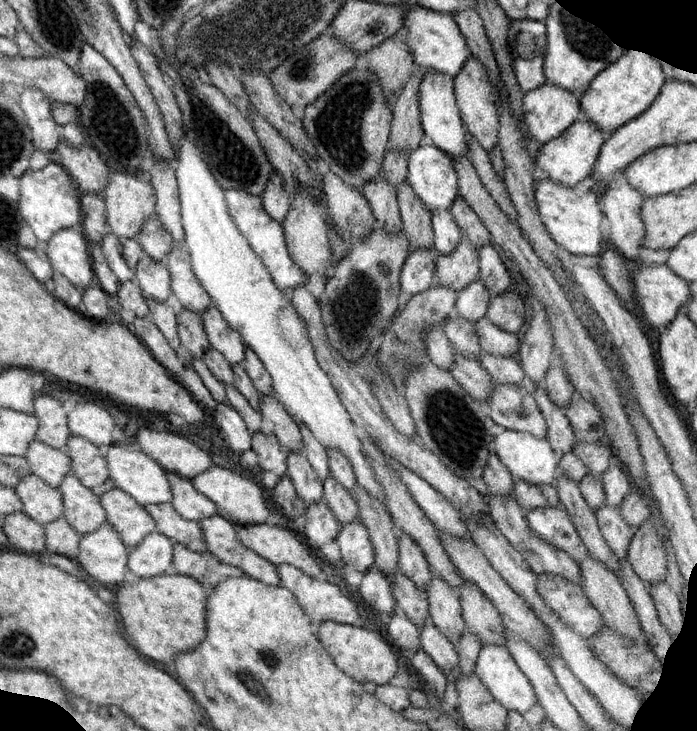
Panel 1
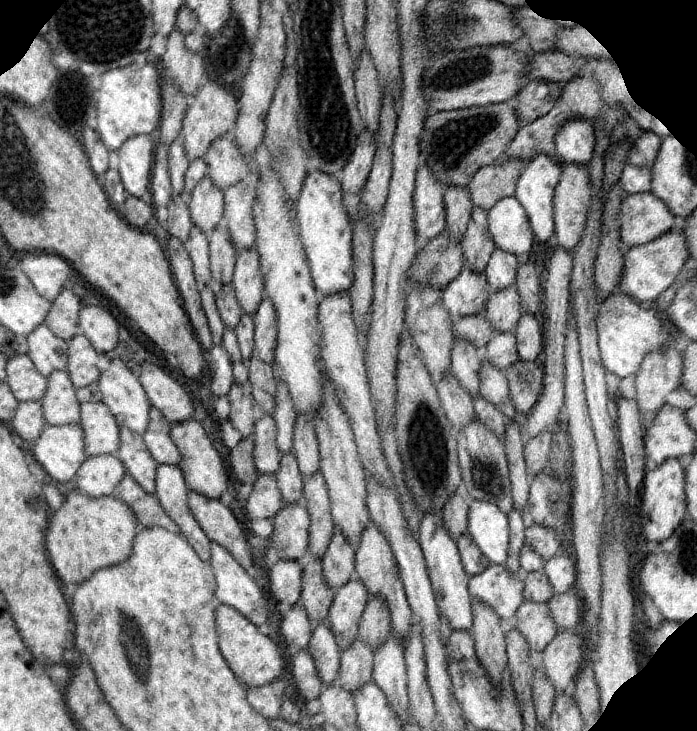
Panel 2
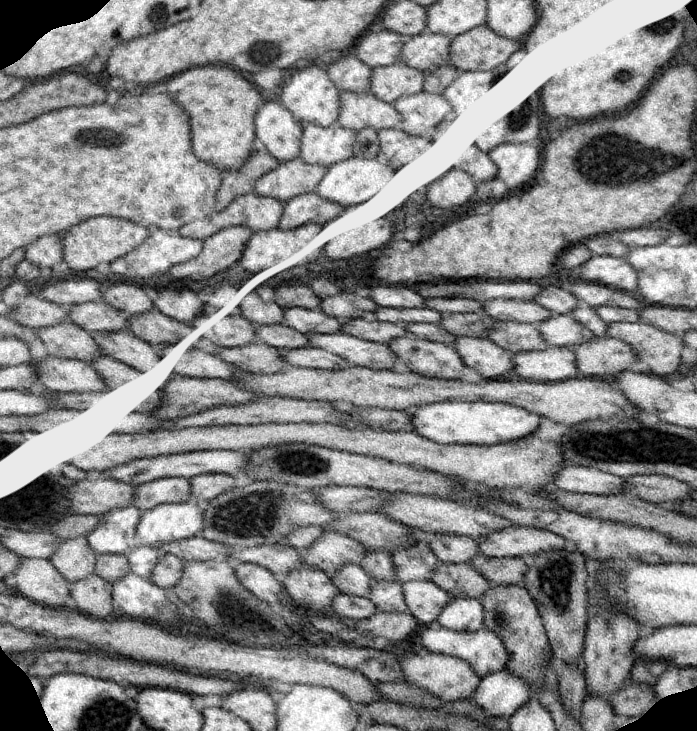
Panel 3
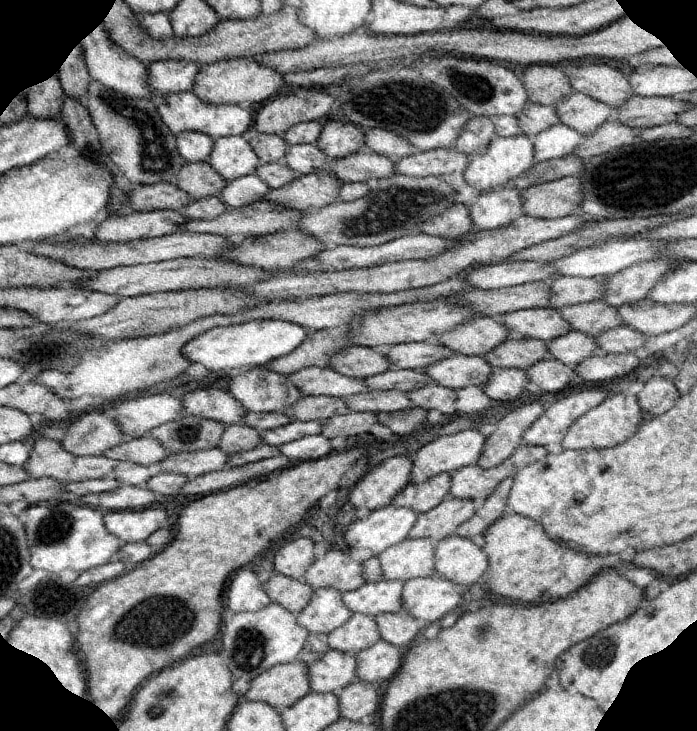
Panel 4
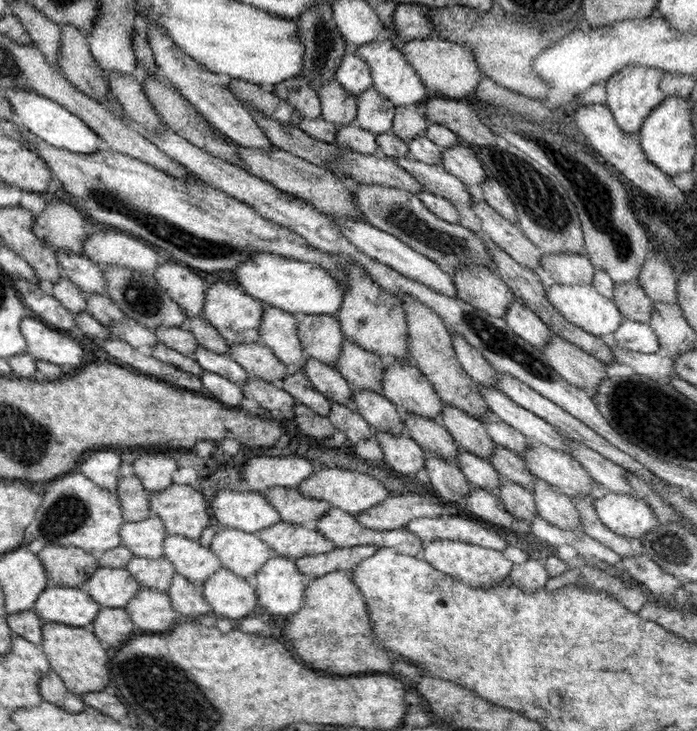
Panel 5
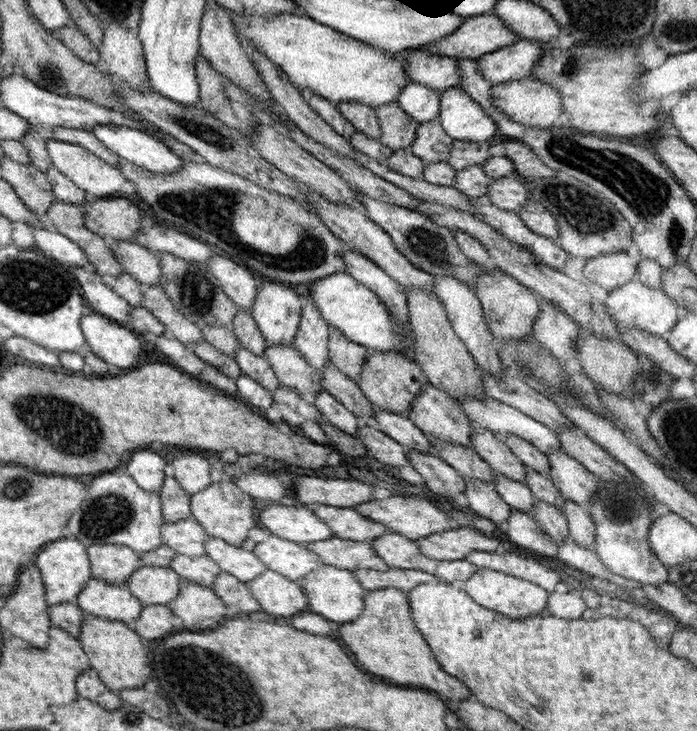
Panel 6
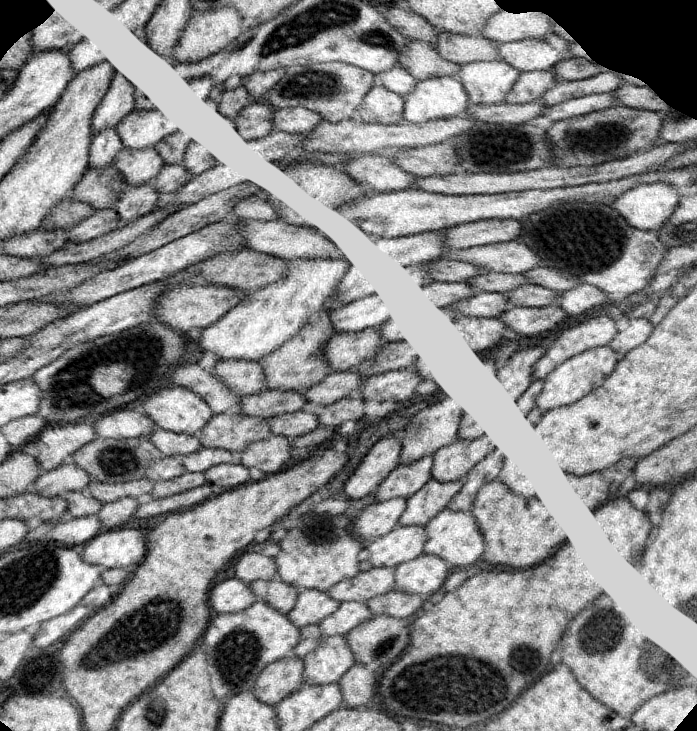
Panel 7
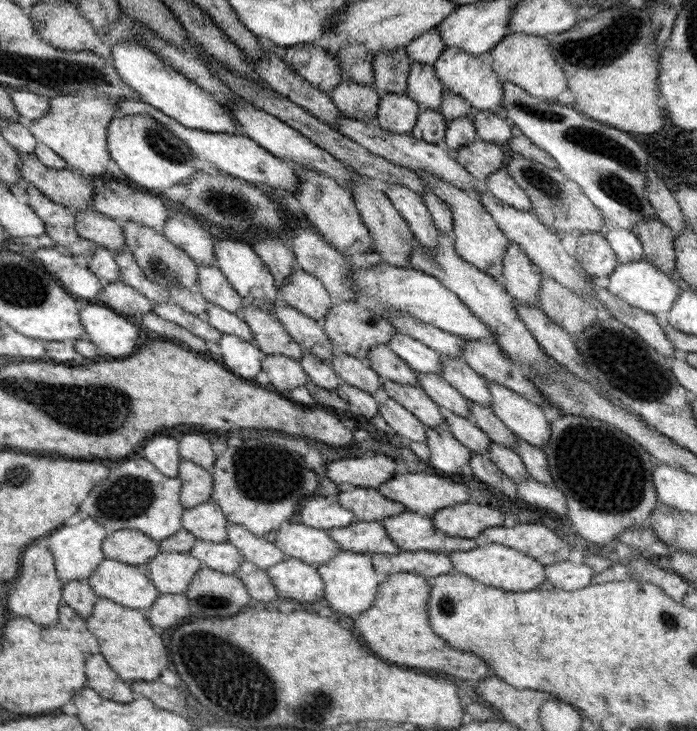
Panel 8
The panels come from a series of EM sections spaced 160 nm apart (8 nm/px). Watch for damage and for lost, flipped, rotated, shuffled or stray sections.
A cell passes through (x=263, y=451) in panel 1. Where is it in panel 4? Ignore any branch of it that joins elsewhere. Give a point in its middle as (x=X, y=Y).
(x=348, y=425)

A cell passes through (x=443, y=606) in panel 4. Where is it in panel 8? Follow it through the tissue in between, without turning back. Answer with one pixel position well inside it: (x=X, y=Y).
(x=296, y=581)

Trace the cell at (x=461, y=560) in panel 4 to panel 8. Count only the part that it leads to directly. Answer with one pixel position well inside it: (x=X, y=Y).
(x=352, y=584)

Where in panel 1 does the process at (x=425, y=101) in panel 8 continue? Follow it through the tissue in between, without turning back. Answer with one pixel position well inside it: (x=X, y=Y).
(x=448, y=235)

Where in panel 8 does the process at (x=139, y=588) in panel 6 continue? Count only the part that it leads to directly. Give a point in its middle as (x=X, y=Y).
(x=173, y=573)

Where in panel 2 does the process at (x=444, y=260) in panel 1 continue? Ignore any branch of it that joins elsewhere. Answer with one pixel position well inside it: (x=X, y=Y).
(x=504, y=313)

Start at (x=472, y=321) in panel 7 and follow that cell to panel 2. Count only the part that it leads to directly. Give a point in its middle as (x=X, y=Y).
(x=296, y=629)

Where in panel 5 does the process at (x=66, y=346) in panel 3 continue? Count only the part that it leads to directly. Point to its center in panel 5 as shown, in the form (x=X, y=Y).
(x=511, y=466)

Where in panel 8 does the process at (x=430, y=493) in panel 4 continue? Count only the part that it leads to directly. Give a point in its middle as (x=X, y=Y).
(x=369, y=505)

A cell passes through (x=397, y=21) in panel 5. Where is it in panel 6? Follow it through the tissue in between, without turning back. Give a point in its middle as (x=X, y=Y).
(x=515, y=62)

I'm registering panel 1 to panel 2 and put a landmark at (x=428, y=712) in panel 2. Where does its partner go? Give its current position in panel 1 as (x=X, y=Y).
(x=558, y=649)

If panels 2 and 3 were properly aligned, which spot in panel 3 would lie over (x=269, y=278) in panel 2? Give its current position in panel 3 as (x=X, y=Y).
(x=465, y=364)

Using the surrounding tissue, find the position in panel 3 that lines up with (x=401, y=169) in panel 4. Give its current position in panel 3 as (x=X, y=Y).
(x=262, y=553)

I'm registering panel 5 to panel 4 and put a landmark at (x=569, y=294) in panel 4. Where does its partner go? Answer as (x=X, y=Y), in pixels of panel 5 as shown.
(x=525, y=452)

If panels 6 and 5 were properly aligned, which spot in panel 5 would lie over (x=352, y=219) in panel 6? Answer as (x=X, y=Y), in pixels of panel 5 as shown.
(x=307, y=195)

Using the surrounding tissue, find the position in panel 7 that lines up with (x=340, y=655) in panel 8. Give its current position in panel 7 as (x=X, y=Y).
(x=511, y=583)

